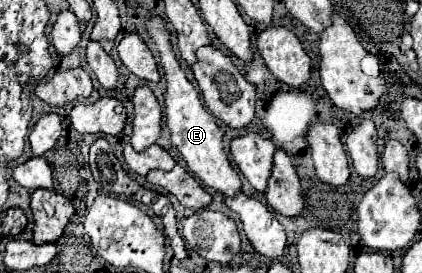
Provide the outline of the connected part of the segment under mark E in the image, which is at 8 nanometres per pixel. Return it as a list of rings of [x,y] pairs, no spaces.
[[[157,16],[151,18],[149,20],[149,34],[157,44],[157,50],[161,54],[161,66],[165,70],[165,80],[167,80],[165,118],[167,118],[167,126],[171,130],[171,142],[177,146],[177,150],[185,158],[189,172],[199,176],[205,186],[221,192],[227,198],[237,196],[241,192],[241,180],[239,180],[237,170],[233,170],[233,166],[227,158],[227,152],[223,146],[223,132],[215,124],[213,116],[207,110],[203,110],[203,104],[201,104],[197,90],[193,88],[193,84],[187,80],[185,72],[181,70],[181,66],[171,50],[169,32],[165,30],[165,20],[161,20]]]

